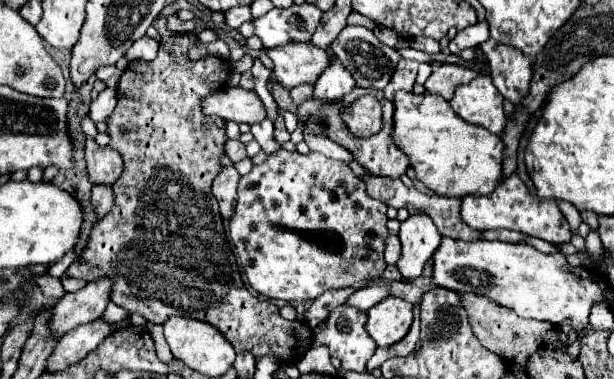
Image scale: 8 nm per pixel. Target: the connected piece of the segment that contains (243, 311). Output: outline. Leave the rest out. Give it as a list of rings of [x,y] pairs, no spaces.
[[[157,19],[153,25],[161,33],[161,45],[177,47],[177,55],[159,55],[149,63],[131,61],[121,75],[117,107],[105,123],[107,135],[111,137],[109,147],[121,155],[125,171],[113,185],[113,209],[95,223],[87,247],[65,273],[67,277],[85,279],[87,283],[99,281],[99,277],[111,277],[111,301],[129,313],[143,315],[151,323],[165,323],[173,315],[201,319],[215,325],[237,353],[247,349],[253,351],[257,359],[273,355],[283,363],[297,363],[297,359],[311,347],[311,329],[303,321],[283,319],[275,303],[259,303],[257,297],[245,289],[233,249],[223,229],[219,205],[211,193],[211,183],[221,171],[219,159],[223,155],[227,135],[225,121],[221,117],[207,117],[201,113],[201,99],[207,93],[215,93],[225,87],[231,67],[219,57],[191,61],[187,57],[187,49],[197,43],[193,35],[167,31],[165,19]]]

